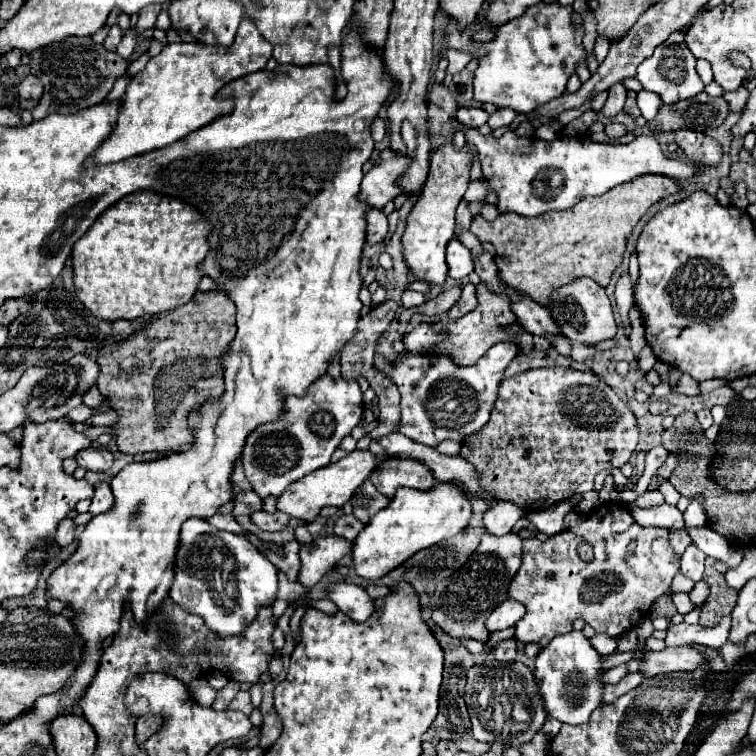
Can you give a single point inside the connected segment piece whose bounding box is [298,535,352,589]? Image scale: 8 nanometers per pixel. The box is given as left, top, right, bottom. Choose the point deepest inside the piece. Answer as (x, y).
(322, 554)

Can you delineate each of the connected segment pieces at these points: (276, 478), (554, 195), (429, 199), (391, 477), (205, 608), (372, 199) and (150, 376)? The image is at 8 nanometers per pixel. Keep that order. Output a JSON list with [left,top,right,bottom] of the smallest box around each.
[[242,373,362,499],[466,129,704,217],[402,143,474,285],[372,457,434,499],[168,517,276,637],[358,149,408,209],[96,291,236,455]]

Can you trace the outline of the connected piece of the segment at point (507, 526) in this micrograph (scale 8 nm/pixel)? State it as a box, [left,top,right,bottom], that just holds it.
[484,501,524,535]

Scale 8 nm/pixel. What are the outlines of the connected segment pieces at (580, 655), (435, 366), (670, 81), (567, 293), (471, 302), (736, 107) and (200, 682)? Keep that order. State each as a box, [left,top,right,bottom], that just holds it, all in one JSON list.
[[534,631,606,725],[376,343,516,447],[636,31,704,105],[548,277,616,345],[448,283,476,319],[722,87,750,113],[190,677,216,707]]

